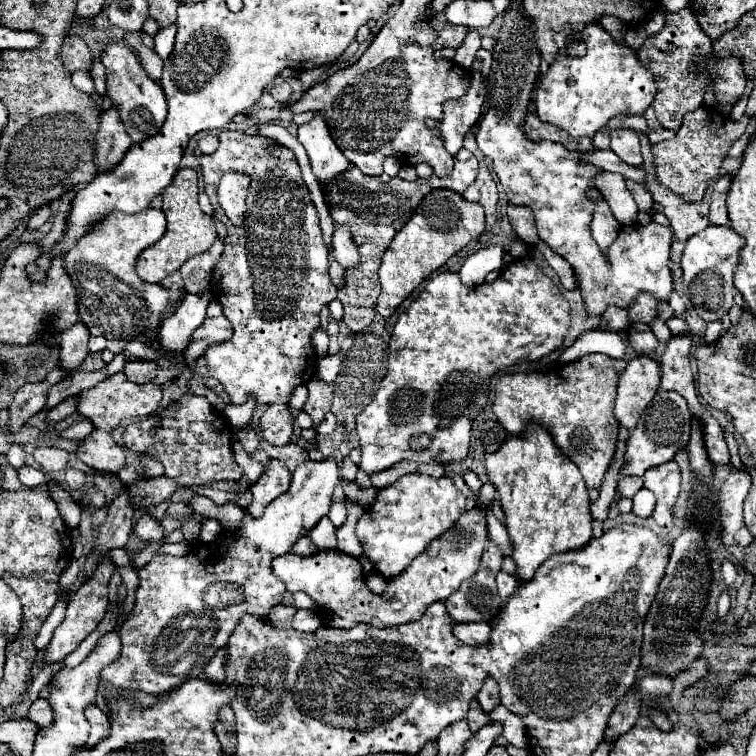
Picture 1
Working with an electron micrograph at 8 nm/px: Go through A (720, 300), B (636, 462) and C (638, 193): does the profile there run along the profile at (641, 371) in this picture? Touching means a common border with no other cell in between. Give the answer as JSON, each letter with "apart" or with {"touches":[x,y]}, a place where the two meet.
{"A":"apart","B":{"touches":[645,409]},"C":"apart"}

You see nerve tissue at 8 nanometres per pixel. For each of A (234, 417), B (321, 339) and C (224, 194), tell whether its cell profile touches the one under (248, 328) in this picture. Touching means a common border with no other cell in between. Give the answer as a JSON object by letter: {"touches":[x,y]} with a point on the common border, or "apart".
{"A":{"touches":[246,400]},"B":{"touches":[311,342]},"C":{"touches":[245,197]}}

